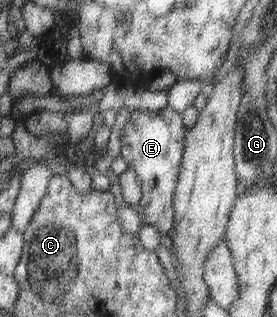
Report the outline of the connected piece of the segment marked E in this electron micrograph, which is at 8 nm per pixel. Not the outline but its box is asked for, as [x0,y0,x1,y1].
[121,107,185,233]

